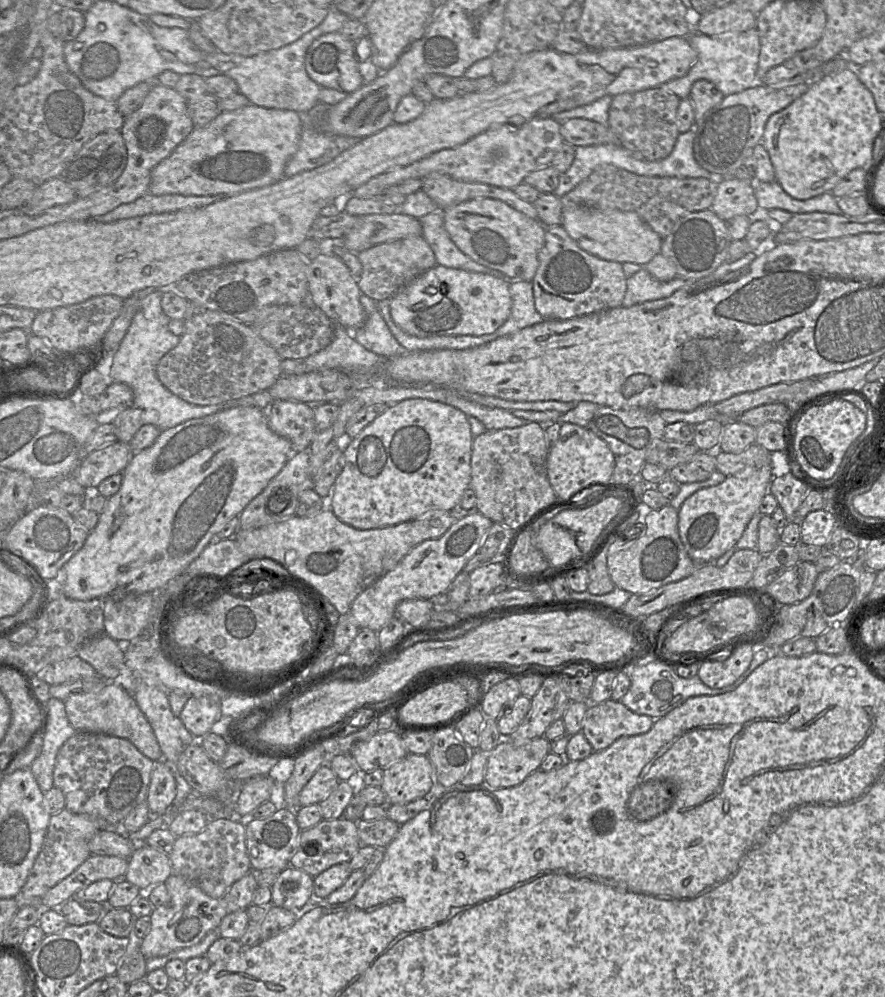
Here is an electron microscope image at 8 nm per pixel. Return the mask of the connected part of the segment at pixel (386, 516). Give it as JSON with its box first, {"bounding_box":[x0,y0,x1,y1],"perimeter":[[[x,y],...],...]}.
{"bounding_box":[323,398,474,530],"perimeter":[[[422,398],[407,399],[395,405],[389,405],[389,408],[382,415],[378,416],[357,437],[352,439],[344,451],[344,467],[337,476],[331,492],[323,498],[325,509],[331,509],[340,521],[359,530],[396,525],[418,518],[433,510],[457,511],[465,490],[470,487],[473,440],[474,436],[468,421],[468,415],[454,406]]]}

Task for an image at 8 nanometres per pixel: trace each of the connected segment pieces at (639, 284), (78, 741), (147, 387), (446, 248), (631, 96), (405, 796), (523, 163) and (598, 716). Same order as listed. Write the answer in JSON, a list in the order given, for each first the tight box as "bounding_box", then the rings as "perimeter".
[{"bounding_box":[622,251,759,307],"perimeter":[[[751,251],[744,257],[721,264],[712,274],[698,280],[686,280],[676,277],[667,282],[655,279],[646,268],[642,268],[627,278],[627,289],[622,306],[630,307],[642,302],[669,297],[678,289],[691,291],[692,289],[706,290],[726,274],[750,264],[759,255],[759,251]]]},{"bounding_box":[53,732,155,829],"perimeter":[[[76,732],[59,749],[53,785],[65,796],[65,809],[101,817],[120,829],[129,812],[147,801],[155,762],[144,756],[129,740],[104,733]]]},{"bounding_box":[110,290,238,431],"perimeter":[[[151,290],[142,299],[140,308],[134,315],[124,338],[113,352],[110,373],[114,382],[127,384],[133,390],[133,406],[142,410],[143,423],[153,424],[161,431],[190,419],[202,418],[220,410],[238,406],[238,399],[216,405],[194,405],[173,394],[158,380],[156,368],[160,359],[180,341],[180,336],[169,330],[170,319],[161,307],[163,291]]]},{"bounding_box":[418,210,512,282],"perimeter":[[[436,210],[418,218],[422,227],[422,236],[434,252],[436,264],[471,272],[493,275],[512,282],[511,278],[498,270],[488,268],[464,254],[451,240],[445,229],[442,211]]]},{"bounding_box":[607,87,680,161],"perimeter":[[[661,87],[637,92],[625,92],[612,97],[607,125],[617,141],[630,150],[637,159],[660,161],[667,158],[680,134],[677,129],[677,111],[680,98]]]},{"bounding_box":[381,753,434,805],"perimeter":[[[408,753],[402,760],[384,770],[381,789],[386,795],[387,805],[407,804],[424,798],[434,783],[434,768],[427,755]]]},{"bounding_box":[352,117,564,198],"perimeter":[[[553,117],[528,120],[521,126],[493,126],[457,147],[439,150],[409,165],[379,174],[356,188],[352,194],[359,198],[373,198],[390,185],[398,185],[409,178],[423,179],[432,173],[444,174],[461,181],[514,189],[531,172],[551,165],[564,142],[560,123]]]},{"bounding_box":[582,699,655,751],"perimeter":[[[608,699],[598,704],[589,704],[582,721],[582,733],[593,751],[609,747],[622,736],[634,736],[648,732],[655,719],[637,714],[620,701]]]}]

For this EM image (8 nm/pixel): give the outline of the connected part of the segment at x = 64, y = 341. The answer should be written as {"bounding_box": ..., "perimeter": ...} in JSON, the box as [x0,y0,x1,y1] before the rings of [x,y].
{"bounding_box":[30,295,123,350],"perimeter":[[[113,295],[89,298],[81,303],[38,312],[30,333],[44,339],[54,350],[75,350],[100,343],[123,307],[123,300]]]}

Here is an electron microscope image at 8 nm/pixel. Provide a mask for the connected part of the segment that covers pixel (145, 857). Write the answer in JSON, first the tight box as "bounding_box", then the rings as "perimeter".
{"bounding_box":[125,843,172,892],"perimeter":[[[146,843],[137,844],[128,859],[125,873],[128,882],[147,892],[153,886],[165,883],[170,875],[172,875],[172,866],[167,853]]]}

